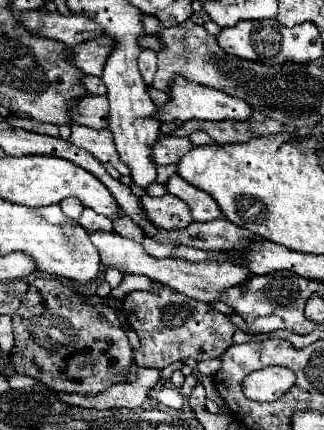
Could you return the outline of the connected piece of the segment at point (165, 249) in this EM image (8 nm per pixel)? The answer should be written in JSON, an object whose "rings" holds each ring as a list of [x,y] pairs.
{"rings":[[[144,238],[144,250],[154,256],[154,258],[168,258],[172,254],[172,248],[178,248],[180,244],[158,244],[156,240],[150,240],[150,238]]]}

